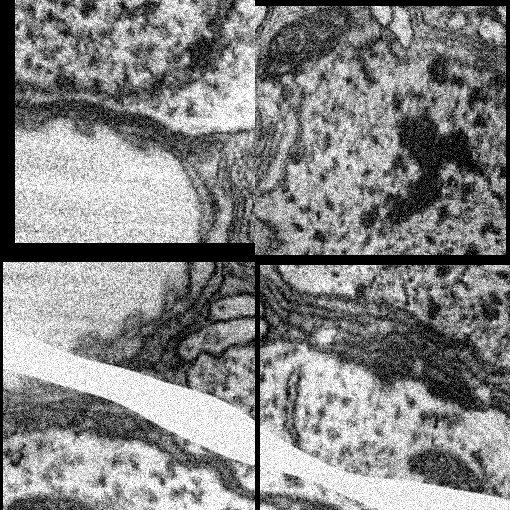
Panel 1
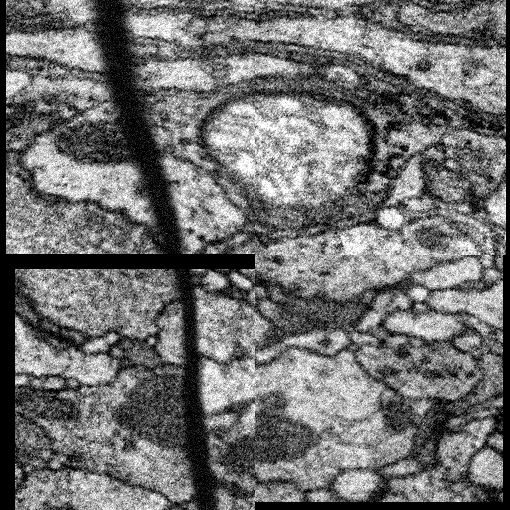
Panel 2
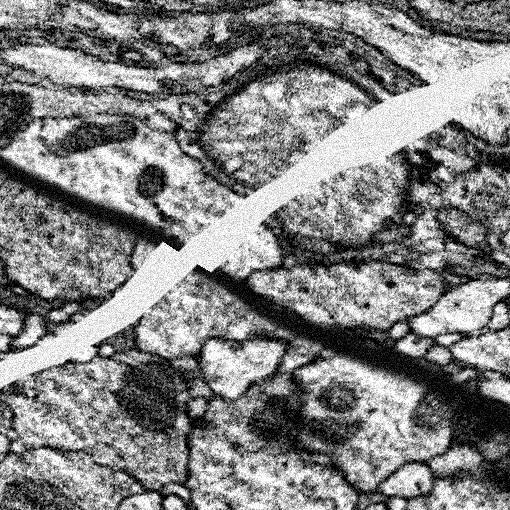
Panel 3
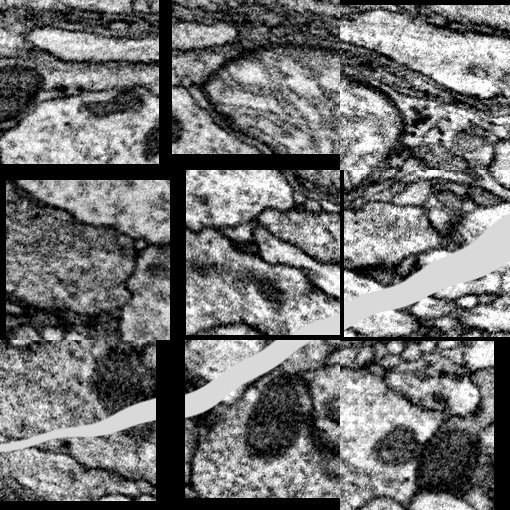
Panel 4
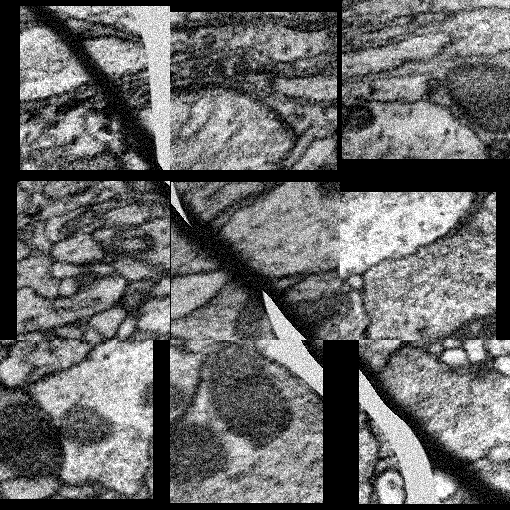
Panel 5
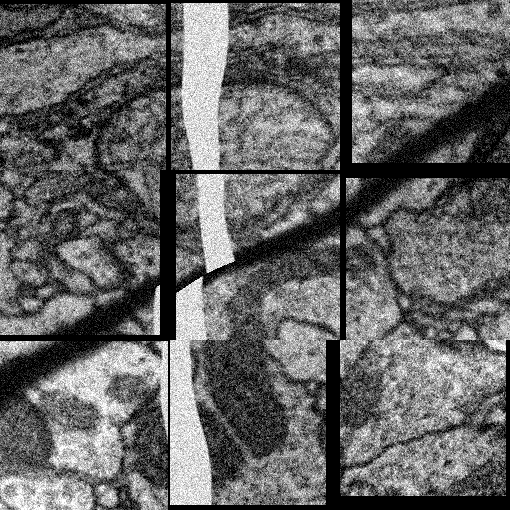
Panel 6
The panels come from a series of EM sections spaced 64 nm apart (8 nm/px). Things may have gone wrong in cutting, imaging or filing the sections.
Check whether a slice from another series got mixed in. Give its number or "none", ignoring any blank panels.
1

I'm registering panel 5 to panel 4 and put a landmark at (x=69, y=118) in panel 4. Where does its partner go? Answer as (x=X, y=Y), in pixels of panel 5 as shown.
(x=423, y=129)

